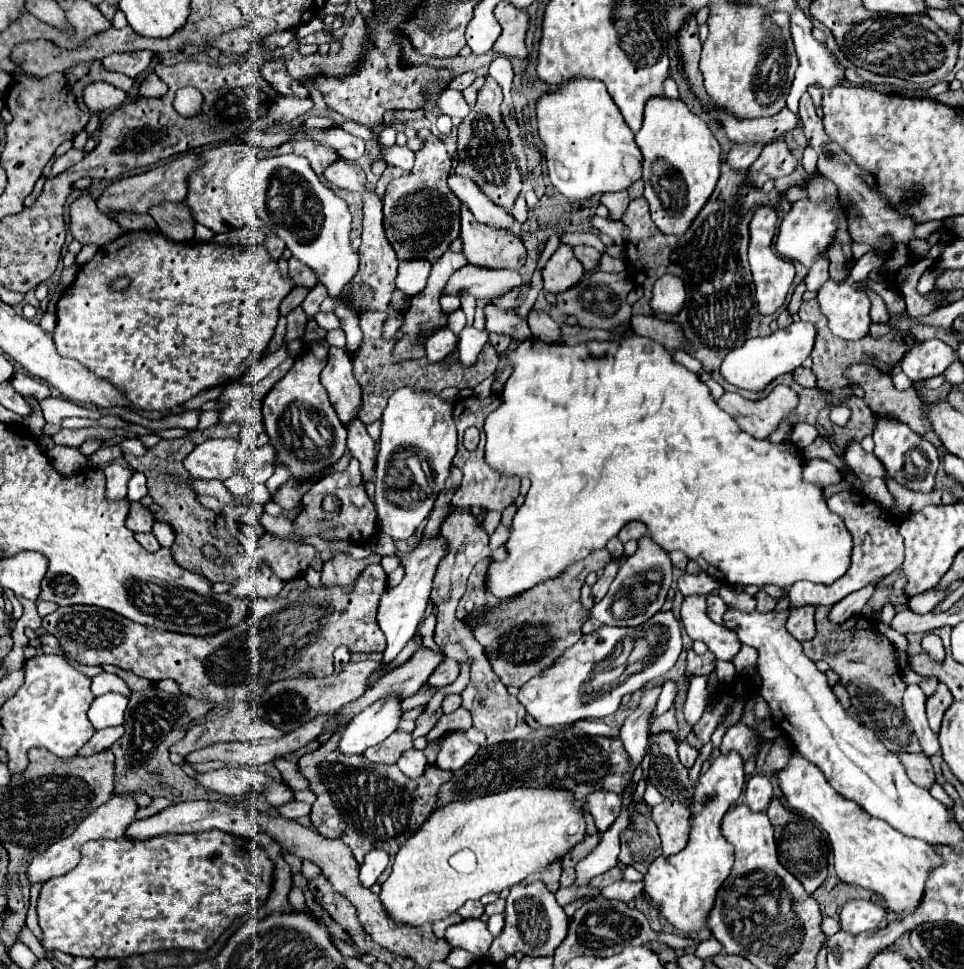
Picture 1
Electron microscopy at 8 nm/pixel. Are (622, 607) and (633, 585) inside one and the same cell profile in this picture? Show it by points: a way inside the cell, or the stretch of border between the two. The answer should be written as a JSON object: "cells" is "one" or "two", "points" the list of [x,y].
{"cells":"one","points":[[626,596]]}

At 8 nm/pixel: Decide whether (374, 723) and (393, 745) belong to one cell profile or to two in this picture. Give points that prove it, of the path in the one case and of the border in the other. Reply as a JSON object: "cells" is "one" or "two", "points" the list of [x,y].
{"cells":"two","points":[[363,755],[370,746],[377,746],[397,731]]}

